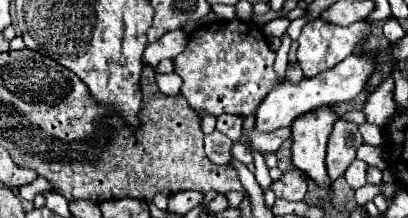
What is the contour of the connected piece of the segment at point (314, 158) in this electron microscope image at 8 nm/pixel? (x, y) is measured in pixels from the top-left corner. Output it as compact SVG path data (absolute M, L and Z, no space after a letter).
M321 108L321 112L309 112L309 116L299 116L291 124L291 162L319 186L331 184L325 170L325 146L337 118L335 108Z

